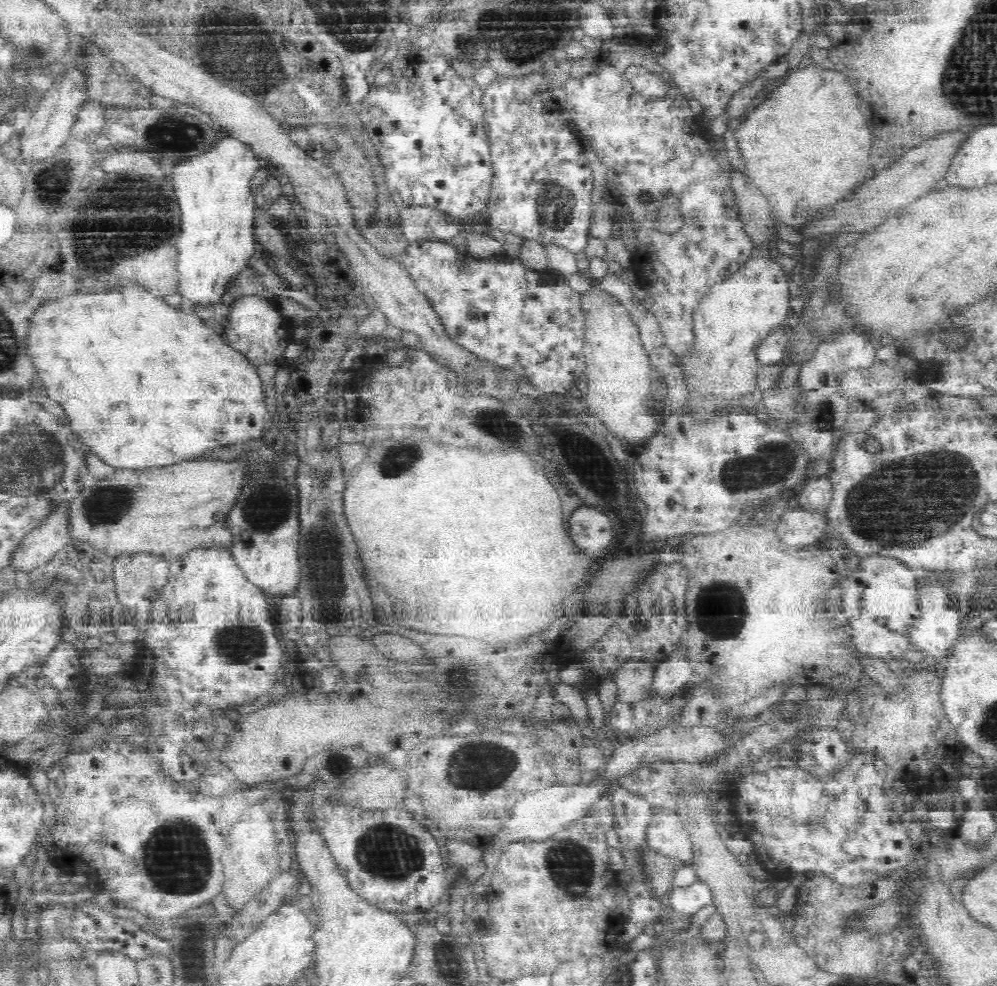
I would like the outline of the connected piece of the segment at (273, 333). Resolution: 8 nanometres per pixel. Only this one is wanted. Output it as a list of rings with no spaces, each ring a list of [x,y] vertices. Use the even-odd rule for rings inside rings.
[[[257,296],[239,298],[233,306],[234,310],[229,316],[223,333],[229,345],[241,352],[255,367],[280,361],[289,342],[286,340],[287,335],[284,328],[286,323],[282,314],[269,302],[269,299]]]

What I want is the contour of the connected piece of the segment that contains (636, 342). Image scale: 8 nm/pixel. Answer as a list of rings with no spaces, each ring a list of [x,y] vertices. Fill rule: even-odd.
[[[594,286],[592,290],[582,295],[582,309],[585,312],[586,330],[585,344],[582,358],[585,370],[581,382],[588,382],[588,386],[580,386],[580,390],[588,390],[581,394],[578,402],[588,402],[590,414],[594,414],[603,424],[603,430],[609,434],[616,434],[621,438],[632,438],[628,444],[643,444],[649,440],[646,436],[654,436],[661,424],[642,422],[640,418],[646,416],[646,400],[652,388],[655,368],[650,355],[646,356],[638,330],[632,324],[626,308],[612,295]]]

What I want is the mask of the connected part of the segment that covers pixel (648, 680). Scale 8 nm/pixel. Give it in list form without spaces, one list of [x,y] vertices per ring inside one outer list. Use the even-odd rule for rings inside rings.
[[[627,661],[612,678],[615,685],[615,703],[636,703],[648,699],[655,668],[641,661]]]

